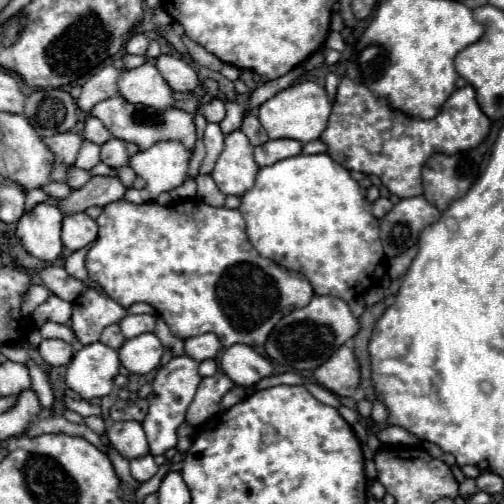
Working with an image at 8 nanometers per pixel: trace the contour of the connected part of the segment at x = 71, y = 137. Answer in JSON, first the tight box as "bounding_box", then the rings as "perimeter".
{"bounding_box":[42,131,82,165],"perimeter":[[[72,131],[58,133],[58,135],[52,135],[52,137],[44,137],[42,141],[48,145],[52,155],[56,157],[56,161],[64,161],[64,165],[74,165],[76,153],[82,145],[82,139]]]}

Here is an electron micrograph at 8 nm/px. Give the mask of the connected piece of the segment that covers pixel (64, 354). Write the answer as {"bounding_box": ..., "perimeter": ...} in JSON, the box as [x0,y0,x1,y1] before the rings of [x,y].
{"bounding_box":[38,339,72,367],"perimeter":[[[44,339],[38,351],[40,351],[40,357],[52,367],[68,365],[72,359],[72,345],[62,339]]]}

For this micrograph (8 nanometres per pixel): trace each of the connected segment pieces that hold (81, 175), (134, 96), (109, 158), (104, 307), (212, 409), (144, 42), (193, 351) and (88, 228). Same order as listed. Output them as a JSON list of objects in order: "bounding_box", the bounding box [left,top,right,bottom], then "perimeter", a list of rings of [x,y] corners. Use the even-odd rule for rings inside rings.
[{"bounding_box":[68,167,92,189],"perimeter":[[[70,167],[70,169],[68,169],[68,185],[70,185],[72,189],[82,187],[90,177],[92,177],[92,175],[90,175],[88,171],[84,171],[84,169],[76,169],[76,167]]]},{"bounding_box":[118,63,174,109],"perimeter":[[[144,63],[136,69],[122,69],[118,93],[130,103],[142,103],[156,109],[168,109],[174,105],[172,89],[152,63]]]},{"bounding_box":[100,137,128,167],"perimeter":[[[112,137],[110,141],[106,141],[102,147],[100,147],[100,159],[102,163],[110,165],[110,167],[122,167],[122,165],[128,165],[128,153],[126,153],[126,143]]]},{"bounding_box":[70,287,128,345],"perimeter":[[[88,287],[84,293],[80,293],[72,305],[74,311],[70,327],[82,345],[96,343],[104,327],[120,323],[128,315],[128,309],[94,287]]]},{"bounding_box":[186,373,234,427],"perimeter":[[[218,373],[218,375],[212,375],[212,377],[204,377],[200,381],[200,385],[198,385],[194,401],[190,403],[190,407],[186,411],[186,423],[192,425],[192,427],[198,427],[204,421],[208,421],[210,417],[214,417],[218,413],[220,399],[230,389],[234,389],[234,383],[224,373]]]},{"bounding_box":[124,33,148,55],"perimeter":[[[136,33],[128,39],[124,51],[126,53],[134,53],[134,55],[144,55],[146,53],[146,47],[148,47],[148,37],[142,35],[142,33]]]},{"bounding_box":[184,333,220,363],"perimeter":[[[204,333],[184,341],[184,355],[192,357],[198,363],[204,359],[214,359],[218,349],[220,349],[220,341],[214,333]]]},{"bounding_box":[62,213,98,251],"perimeter":[[[76,213],[70,217],[64,217],[62,223],[62,243],[70,251],[78,251],[88,247],[98,237],[98,225],[94,219],[90,219],[86,213]]]}]

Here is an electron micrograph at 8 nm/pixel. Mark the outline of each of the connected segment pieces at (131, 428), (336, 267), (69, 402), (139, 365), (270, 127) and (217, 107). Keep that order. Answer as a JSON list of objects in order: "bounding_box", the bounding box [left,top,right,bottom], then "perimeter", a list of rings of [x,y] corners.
[{"bounding_box":[108,421,148,459],"perimeter":[[[116,421],[108,429],[108,441],[116,447],[126,459],[136,459],[148,453],[146,435],[142,423],[138,421]]]},{"bounding_box":[238,155,386,301],"perimeter":[[[296,155],[262,167],[254,187],[242,195],[238,209],[246,221],[248,241],[256,245],[256,251],[286,269],[302,273],[312,283],[316,295],[352,301],[354,287],[356,295],[358,291],[362,295],[386,275],[386,257],[380,245],[380,227],[378,219],[372,215],[372,205],[364,197],[360,185],[350,177],[350,171],[330,155]]]},{"bounding_box":[64,397,102,417],"perimeter":[[[64,397],[64,401],[66,401],[66,407],[68,407],[68,409],[80,413],[82,417],[90,417],[90,415],[102,417],[102,409],[100,409],[98,405],[92,405],[92,403],[88,403],[88,401],[74,401],[74,399],[68,399],[68,397]]]},{"bounding_box":[118,333,164,375],"perimeter":[[[142,333],[134,339],[128,339],[118,349],[120,363],[130,373],[138,373],[138,375],[146,375],[158,369],[162,353],[164,353],[164,347],[154,333]]]},{"bounding_box":[258,81,332,143],"perimeter":[[[302,81],[302,83],[294,83],[292,87],[280,91],[278,95],[262,103],[258,119],[270,139],[296,139],[300,143],[308,143],[318,139],[324,133],[330,117],[330,109],[332,105],[326,97],[324,87],[312,81]]]},{"bounding_box":[200,97,226,123],"perimeter":[[[216,97],[216,99],[208,101],[208,103],[202,103],[200,105],[200,113],[206,117],[208,123],[220,123],[224,119],[226,111],[224,111],[224,103]]]}]

